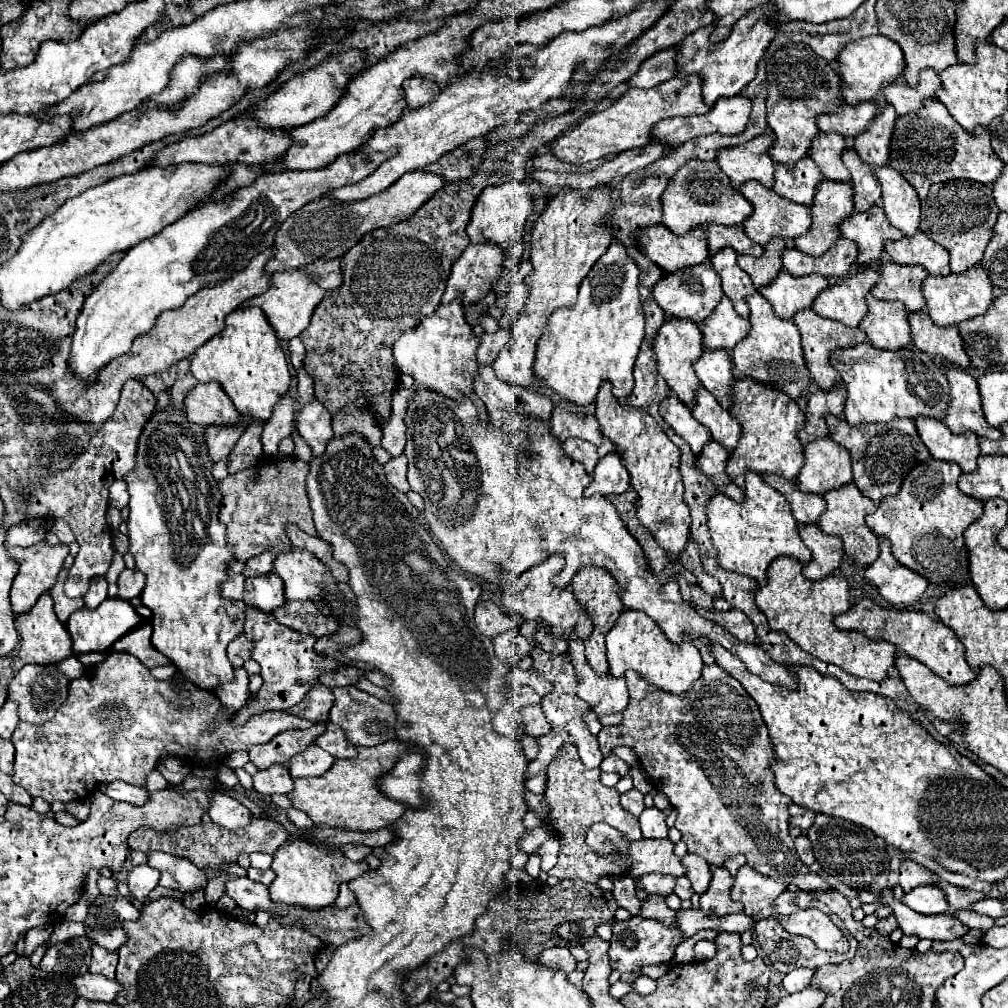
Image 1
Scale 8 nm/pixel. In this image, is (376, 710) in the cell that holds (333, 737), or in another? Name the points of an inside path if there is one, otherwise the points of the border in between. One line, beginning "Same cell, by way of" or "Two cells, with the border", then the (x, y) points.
Two cells, with the border (328, 720), (339, 725), (339, 727), (343, 729), (343, 731), (345, 732), (345, 737), (347, 738), (347, 741), (357, 748)

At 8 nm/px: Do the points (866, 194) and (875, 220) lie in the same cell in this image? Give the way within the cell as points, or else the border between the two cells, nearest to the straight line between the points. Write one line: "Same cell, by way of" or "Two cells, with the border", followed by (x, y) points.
Two cells, with the border (855, 211), (865, 212), (867, 211), (867, 209), (870, 209), (873, 205), (880, 204)

